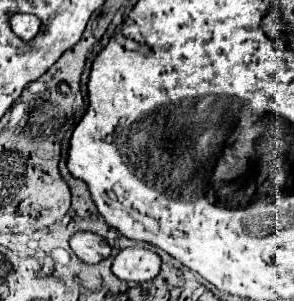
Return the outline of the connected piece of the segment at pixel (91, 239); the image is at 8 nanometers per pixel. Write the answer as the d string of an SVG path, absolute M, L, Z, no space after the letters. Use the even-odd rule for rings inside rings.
M75 232L71 236L71 248L87 264L101 262L111 254L107 240L95 232Z

